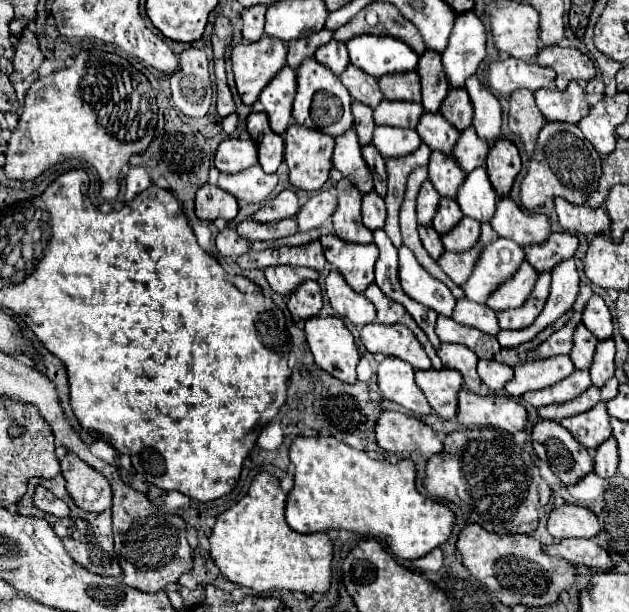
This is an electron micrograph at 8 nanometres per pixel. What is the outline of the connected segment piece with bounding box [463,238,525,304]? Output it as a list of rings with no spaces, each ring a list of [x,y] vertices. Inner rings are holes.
[[[505,238],[495,240],[491,246],[487,246],[487,250],[483,250],[469,282],[463,284],[465,296],[473,302],[485,304],[497,286],[513,278],[523,260],[525,250],[521,246]]]

